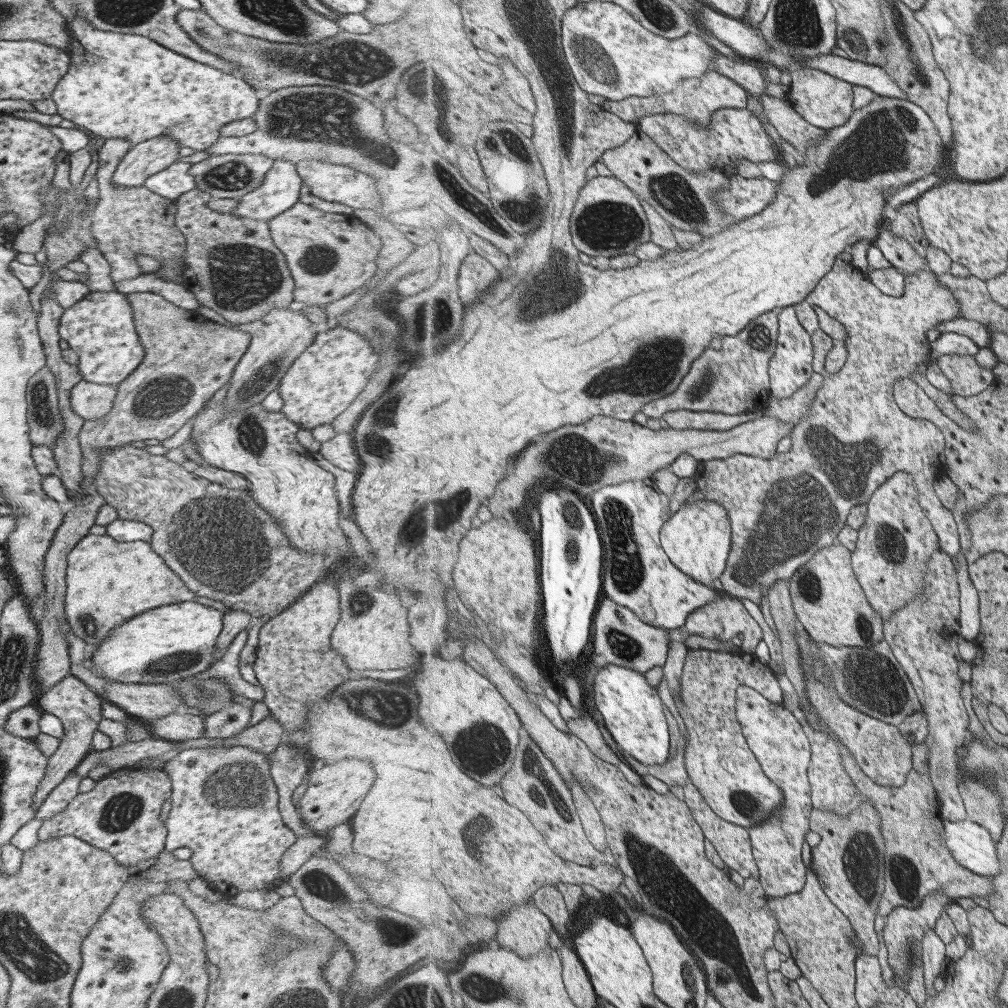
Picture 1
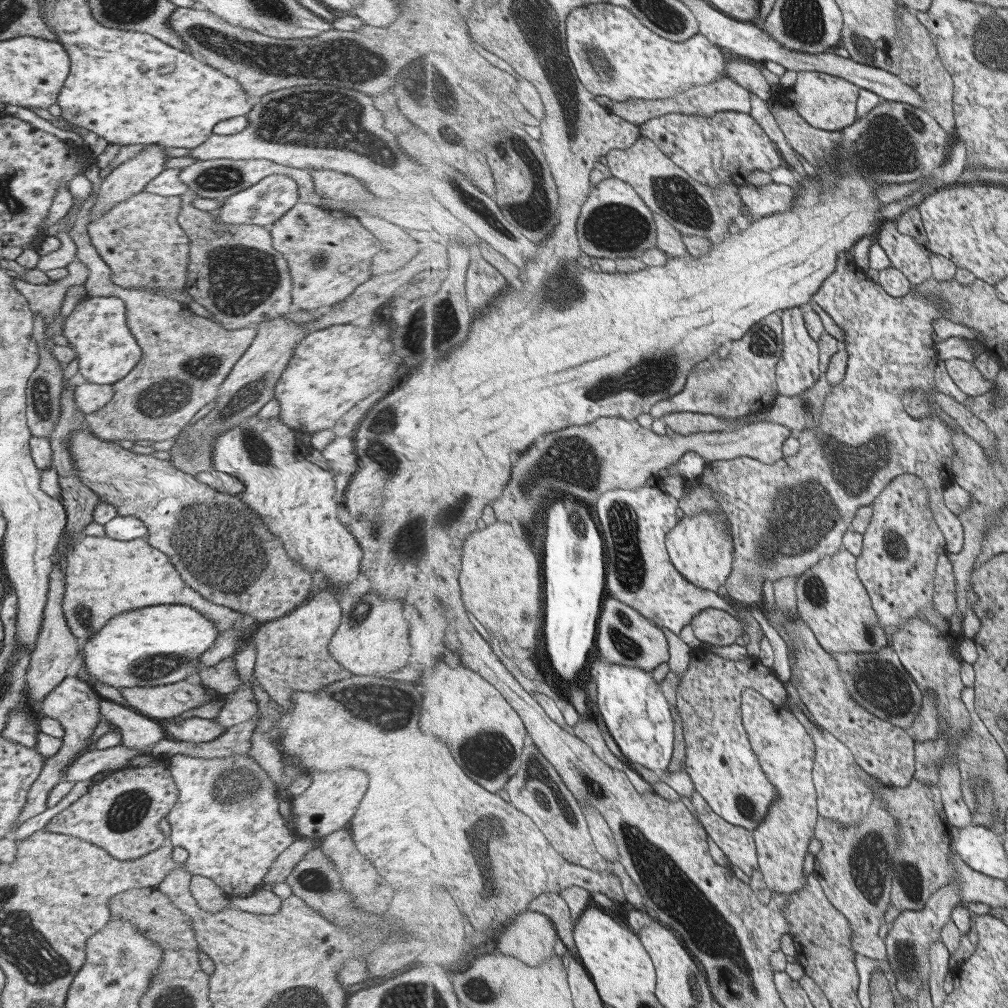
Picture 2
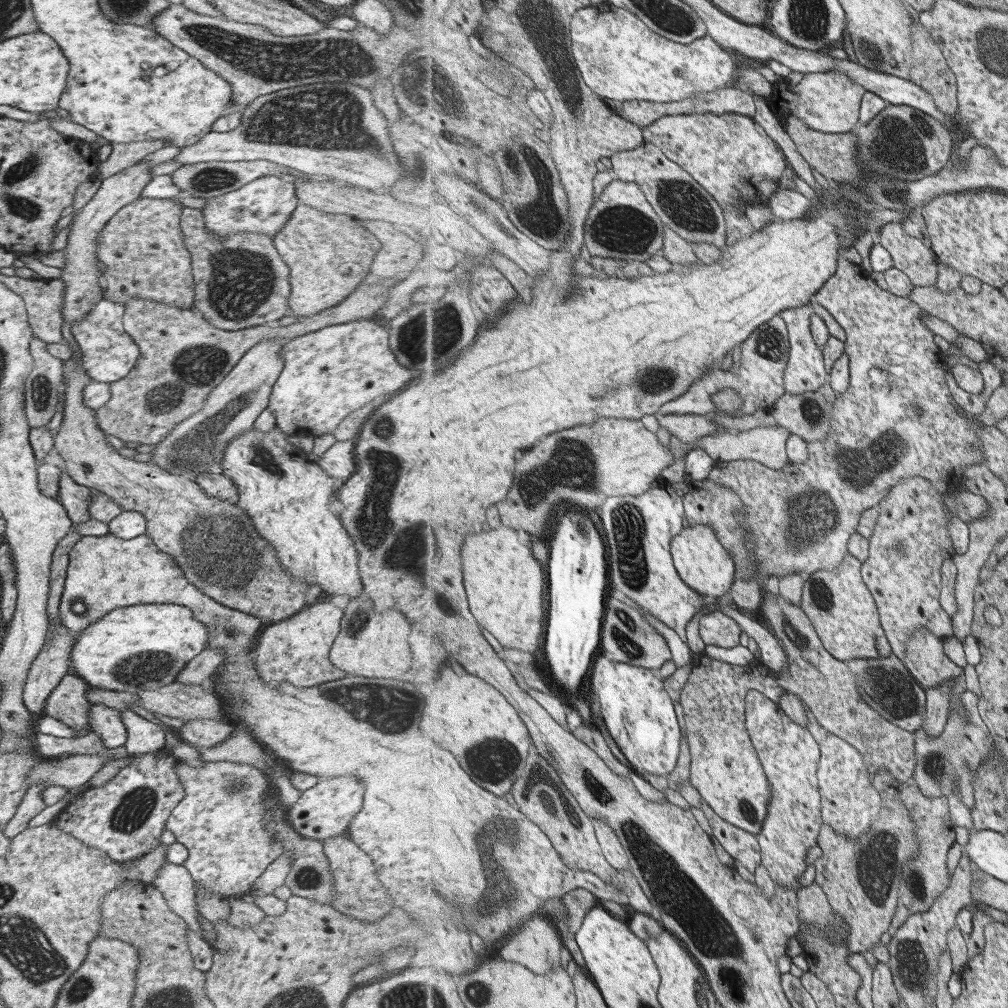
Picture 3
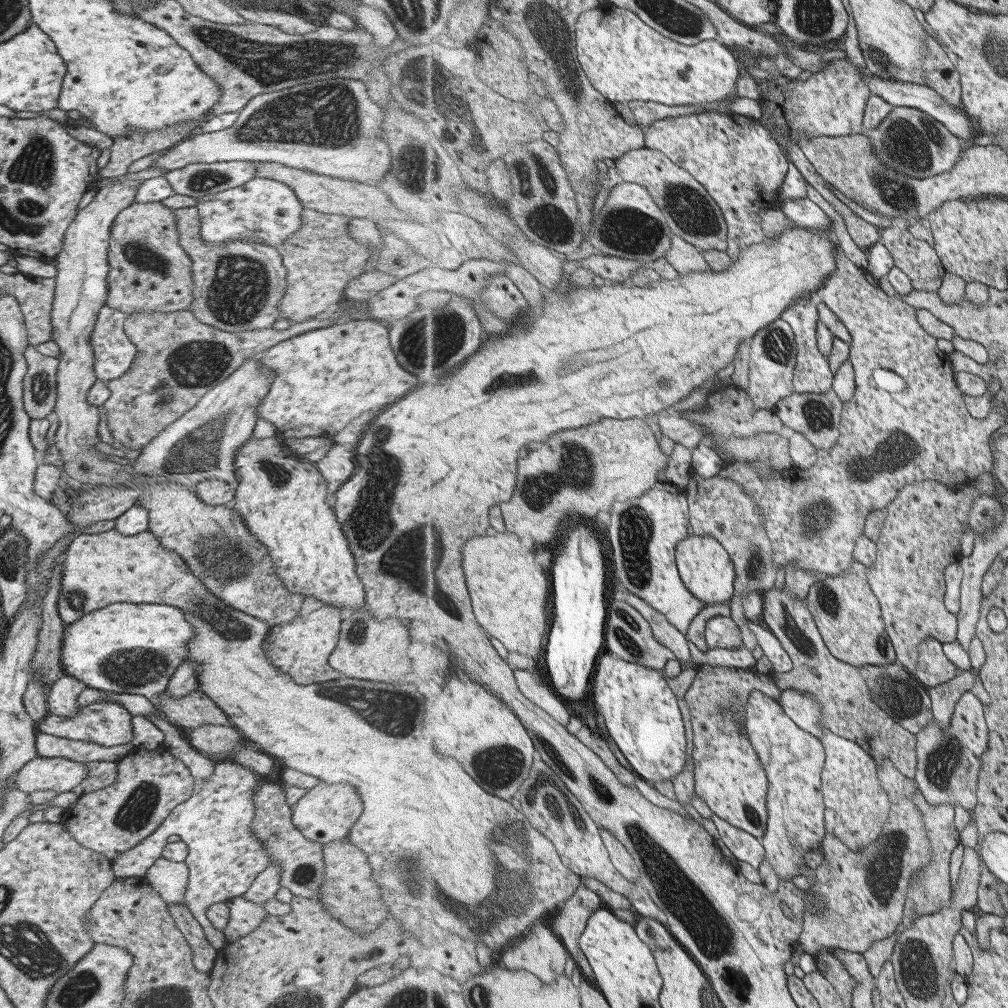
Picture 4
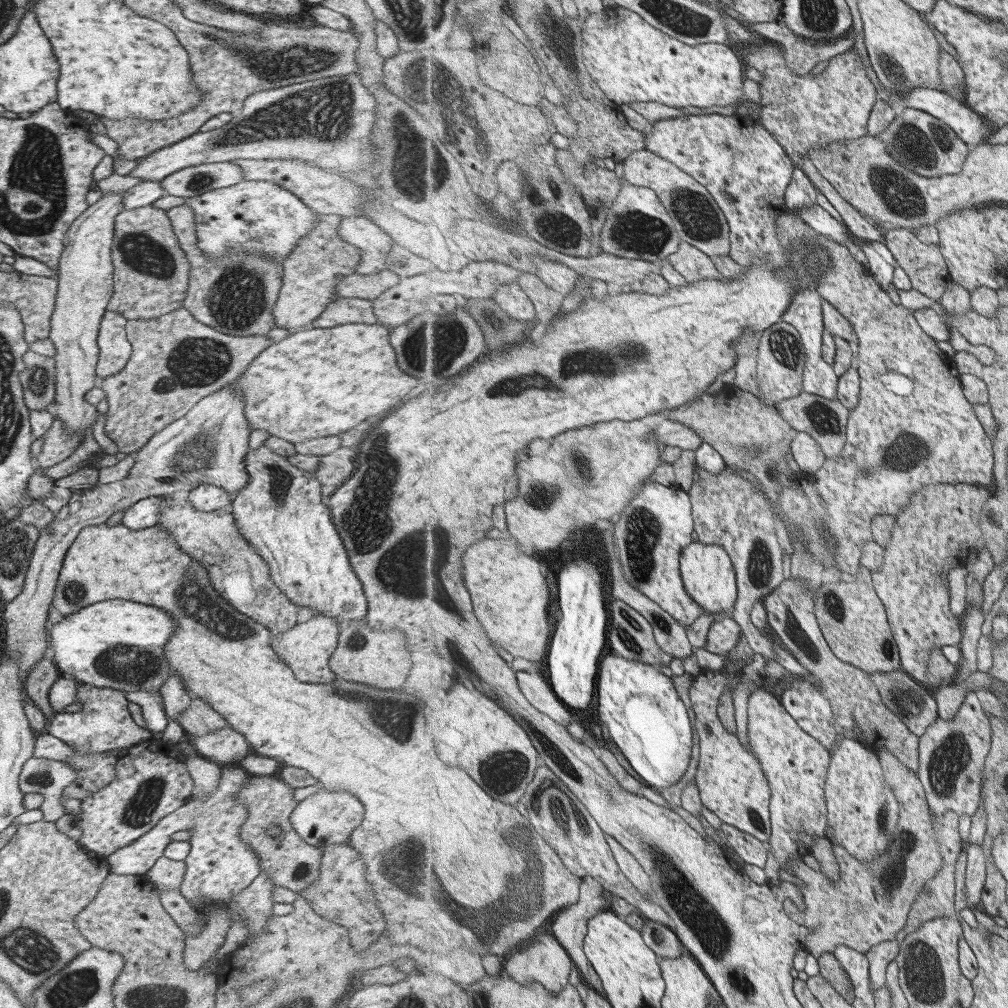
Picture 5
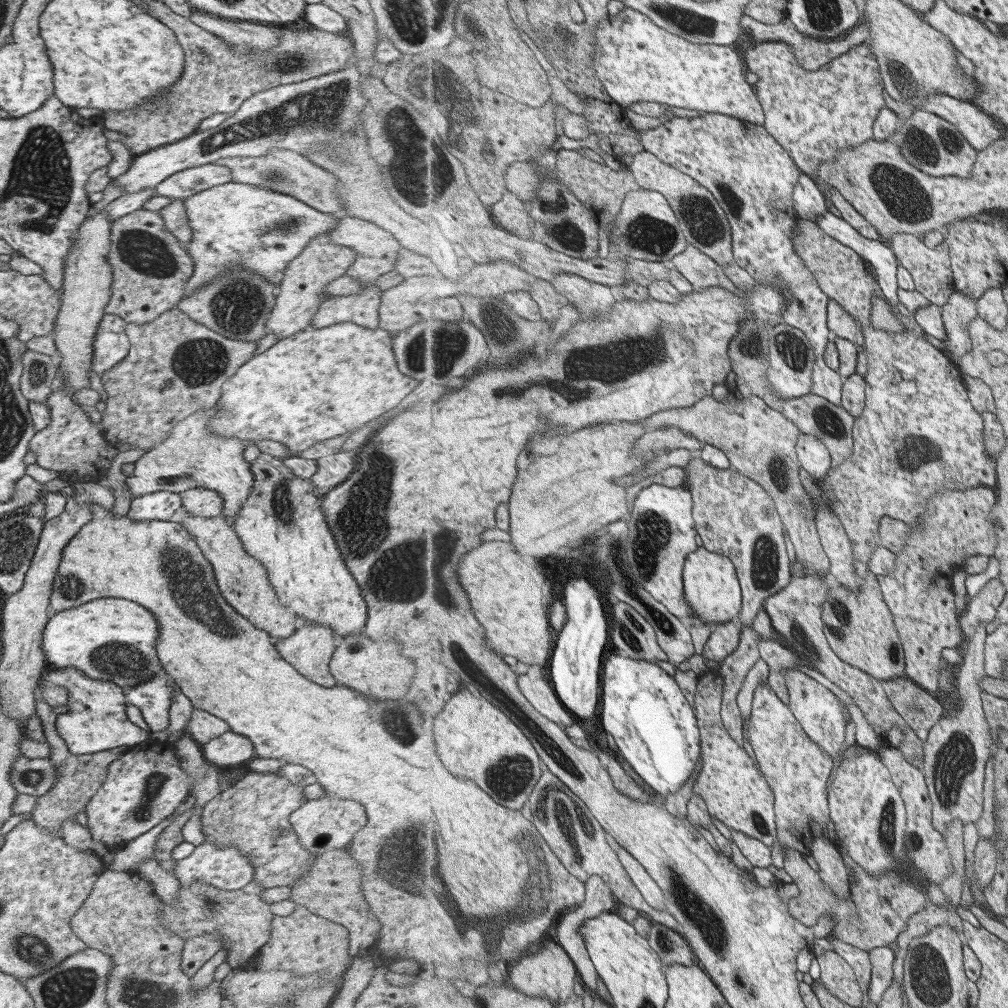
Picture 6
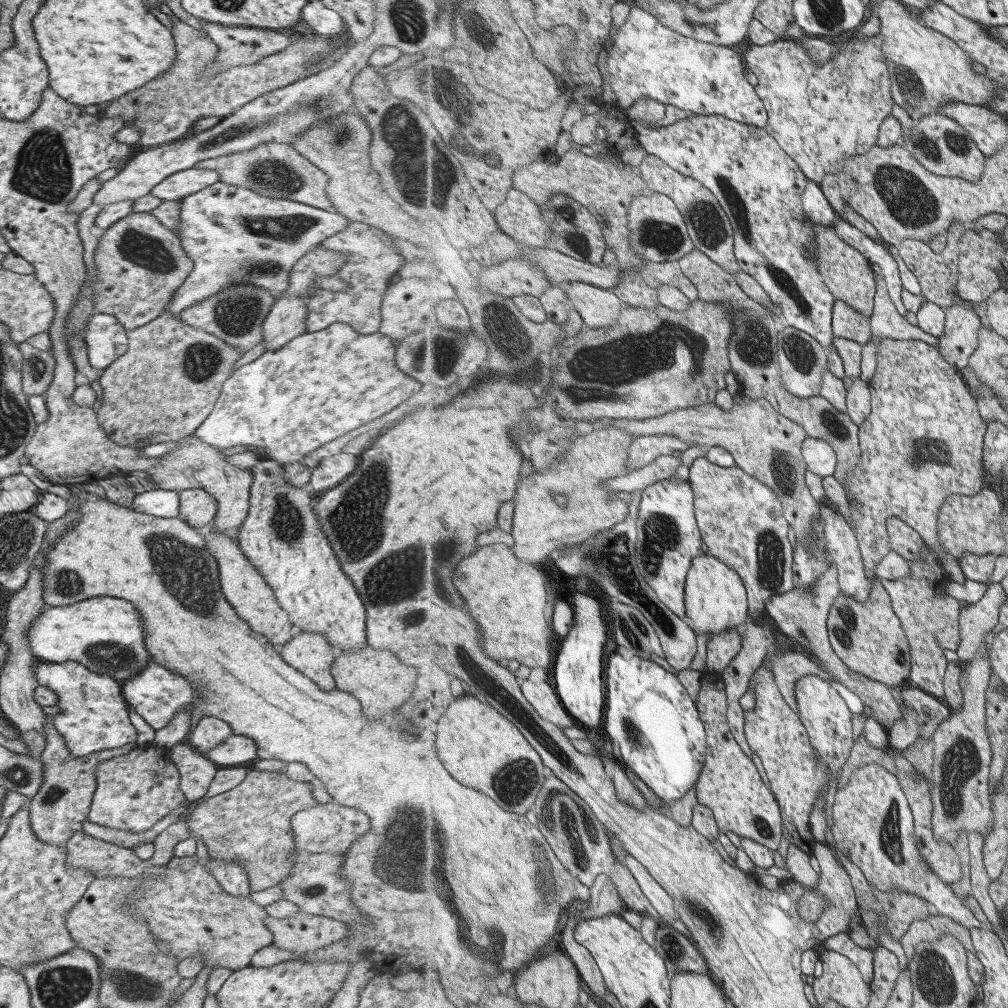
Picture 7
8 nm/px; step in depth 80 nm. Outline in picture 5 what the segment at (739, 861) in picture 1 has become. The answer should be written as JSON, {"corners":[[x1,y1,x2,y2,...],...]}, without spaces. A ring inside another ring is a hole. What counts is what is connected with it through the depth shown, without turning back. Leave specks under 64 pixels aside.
{"corners":[[722,822,722,832,725,834,727,846,734,850,745,863,765,868,770,851,766,843,726,822]]}

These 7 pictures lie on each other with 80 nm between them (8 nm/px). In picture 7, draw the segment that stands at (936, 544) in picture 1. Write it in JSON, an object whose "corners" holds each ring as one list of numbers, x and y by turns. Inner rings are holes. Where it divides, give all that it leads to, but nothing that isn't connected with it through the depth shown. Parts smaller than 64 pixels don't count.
{"corners":[[985,486,975,496,951,495,940,510,940,539,944,549,961,559,966,552,980,555,1003,555,1006,538,1002,526,1004,504,999,494],[926,545,924,558,909,560,912,573,899,580,882,579,883,586,889,591,893,608,901,619,911,648,911,677,909,684,923,689,931,695,945,696,945,672,949,662,945,656,947,648,957,651,962,640,960,618,963,604,949,596,946,588,952,582,943,562,935,549]]}

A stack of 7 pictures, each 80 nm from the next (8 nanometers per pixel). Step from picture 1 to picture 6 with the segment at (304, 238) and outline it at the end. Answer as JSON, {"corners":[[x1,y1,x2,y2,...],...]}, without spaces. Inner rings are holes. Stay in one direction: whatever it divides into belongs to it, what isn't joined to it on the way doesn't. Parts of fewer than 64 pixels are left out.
{"corners":[[323,233,310,240,283,271,283,277,277,285,273,307,265,316,264,325,268,334,274,334,278,340,283,340,283,338,308,328,311,317,321,304,321,300,328,297,325,291,326,284,342,278,354,258,352,248,331,244,329,233]]}

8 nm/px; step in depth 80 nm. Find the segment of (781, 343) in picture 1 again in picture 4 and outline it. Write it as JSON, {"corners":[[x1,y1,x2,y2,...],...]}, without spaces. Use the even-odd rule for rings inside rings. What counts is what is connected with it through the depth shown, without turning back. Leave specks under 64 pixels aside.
{"corners":[[809,293,797,301,784,313,781,319,786,320,794,330,798,349,798,364,794,371,794,387,797,393,821,393,825,394,834,388,835,373,831,370,830,362,819,348,818,324,820,316,818,300,814,294]]}

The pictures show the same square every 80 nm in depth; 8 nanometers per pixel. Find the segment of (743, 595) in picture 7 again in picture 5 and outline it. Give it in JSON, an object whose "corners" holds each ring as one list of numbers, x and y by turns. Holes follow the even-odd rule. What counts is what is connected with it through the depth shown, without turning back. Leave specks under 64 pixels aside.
{"corners":[[696,539,682,552,680,561,684,585,693,600,703,606,706,613,733,614,740,589,738,588,736,567,725,548,719,544,703,544]]}

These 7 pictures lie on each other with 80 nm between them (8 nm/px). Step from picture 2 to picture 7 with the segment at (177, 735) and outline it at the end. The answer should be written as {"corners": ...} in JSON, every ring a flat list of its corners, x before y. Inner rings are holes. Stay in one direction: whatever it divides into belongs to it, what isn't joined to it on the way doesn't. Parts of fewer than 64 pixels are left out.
{"corners":[[231,735,229,738,216,744,205,754,205,757,214,764,233,766,241,762,254,761,256,757,256,744,247,737]]}

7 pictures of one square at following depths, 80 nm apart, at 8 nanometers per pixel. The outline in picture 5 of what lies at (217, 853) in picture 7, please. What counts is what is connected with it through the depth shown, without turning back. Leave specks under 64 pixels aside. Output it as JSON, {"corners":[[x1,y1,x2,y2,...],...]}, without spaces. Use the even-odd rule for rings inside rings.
{"corners":[[250,775,243,788,234,793,234,800,246,810,245,820,238,828,239,837,256,854,260,873,266,874,273,886,288,888,298,896,299,892,317,880,322,851,303,842,288,821,298,803,293,796,295,791,281,779]]}

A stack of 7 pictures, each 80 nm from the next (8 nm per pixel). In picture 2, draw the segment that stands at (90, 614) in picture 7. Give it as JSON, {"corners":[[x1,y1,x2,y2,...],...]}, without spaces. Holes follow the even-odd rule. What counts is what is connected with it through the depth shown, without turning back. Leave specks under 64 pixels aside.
{"corners":[[158,604,112,616,88,639,80,642,85,672,96,681,115,689,155,687,184,680,199,671,199,656,213,644,218,636,214,622,201,616,186,604]]}

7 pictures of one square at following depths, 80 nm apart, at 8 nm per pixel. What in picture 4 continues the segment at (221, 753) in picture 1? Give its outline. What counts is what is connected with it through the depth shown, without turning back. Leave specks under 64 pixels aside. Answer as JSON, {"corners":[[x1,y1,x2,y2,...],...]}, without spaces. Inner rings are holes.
{"corners":[[215,759,213,773,207,781,193,778,191,796,173,807,159,826,133,848,117,853,112,861,115,877,144,877,146,870,158,859,171,834,179,836,188,848,184,863,188,868,184,906,204,931,209,944,216,950,226,945,224,934,215,930,206,918,206,908,216,902,226,902,242,896,252,880,270,864,270,856,250,829,253,818,252,793,266,778,253,770,229,760]]}

